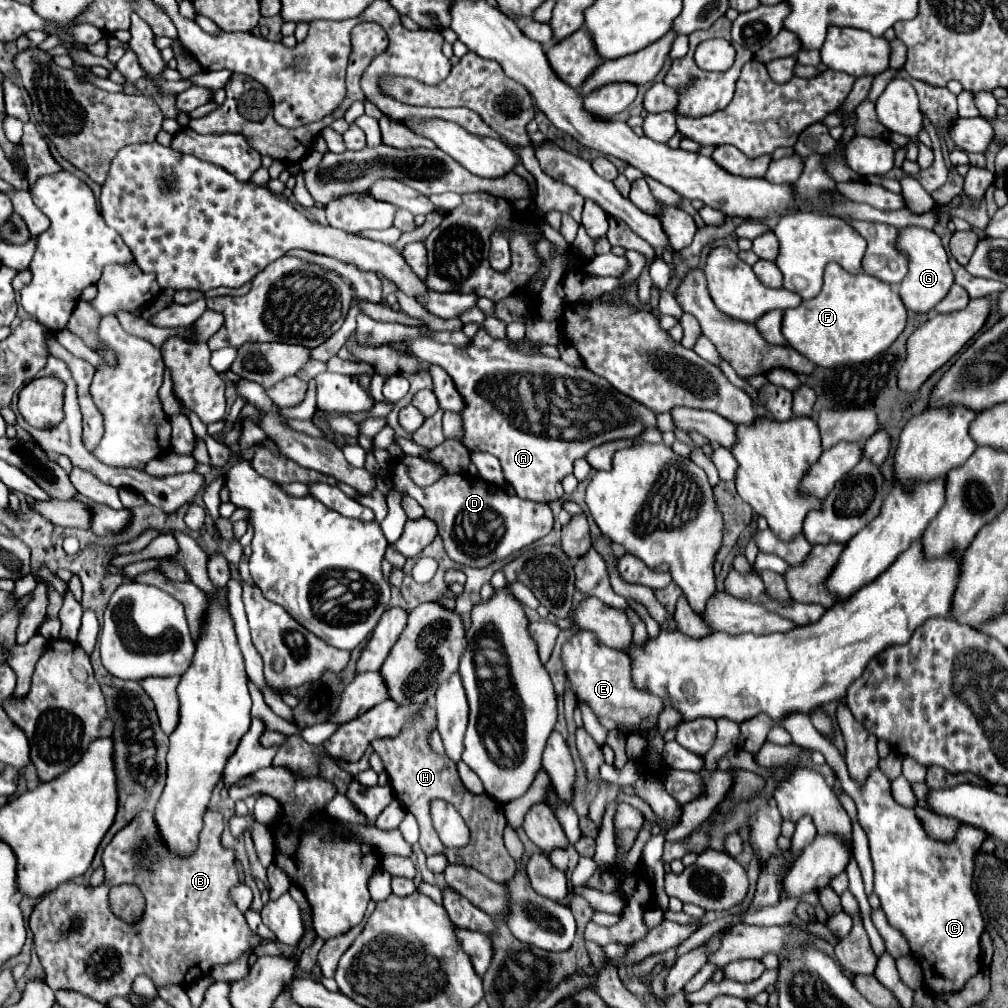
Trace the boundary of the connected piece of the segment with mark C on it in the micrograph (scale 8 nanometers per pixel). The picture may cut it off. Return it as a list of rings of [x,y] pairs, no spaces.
[[[790,714],[782,720],[782,726],[790,732],[794,744],[820,750],[826,756],[826,762],[836,772],[842,790],[856,802],[858,822],[870,844],[874,892],[880,898],[888,924],[900,930],[908,940],[910,956],[922,968],[924,988],[934,994],[960,992],[980,970],[980,936],[984,932],[984,918],[972,890],[972,872],[974,856],[988,834],[970,824],[960,824],[956,838],[948,844],[928,838],[914,810],[900,806],[892,798],[890,780],[880,772],[880,768],[872,770],[860,788],[860,784],[850,778],[844,758],[812,726],[806,714]]]

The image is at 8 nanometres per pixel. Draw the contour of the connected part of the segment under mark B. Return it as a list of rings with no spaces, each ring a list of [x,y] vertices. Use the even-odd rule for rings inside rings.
[[[152,812],[138,814],[126,828],[122,828],[112,842],[104,850],[104,868],[106,868],[106,884],[92,888],[70,884],[74,888],[66,888],[64,892],[48,892],[36,906],[30,916],[30,930],[34,932],[34,946],[38,958],[46,972],[46,984],[58,990],[80,992],[96,1002],[108,1002],[114,996],[128,996],[132,990],[132,982],[136,976],[146,974],[154,980],[156,986],[180,984],[188,986],[192,982],[192,966],[194,966],[194,982],[200,976],[206,976],[214,966],[228,964],[240,958],[246,948],[252,944],[254,948],[266,940],[256,936],[248,924],[244,914],[230,900],[230,888],[234,888],[240,878],[234,864],[234,850],[228,850],[220,844],[220,836],[224,832],[224,816],[220,812],[206,812],[204,830],[200,834],[200,846],[190,858],[176,858],[162,844],[156,824],[152,820]],[[134,884],[146,898],[144,914],[138,922],[120,922],[118,916],[112,914],[108,904],[110,886]],[[64,908],[64,922],[60,924],[60,912]]]

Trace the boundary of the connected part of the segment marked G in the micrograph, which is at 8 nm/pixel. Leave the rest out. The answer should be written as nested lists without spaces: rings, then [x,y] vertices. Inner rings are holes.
[[[906,226],[898,230],[896,248],[908,256],[908,276],[902,280],[898,290],[904,306],[914,312],[932,312],[932,308],[948,294],[950,286],[954,284],[954,276],[948,266],[948,254],[940,238],[932,230],[920,226]]]

